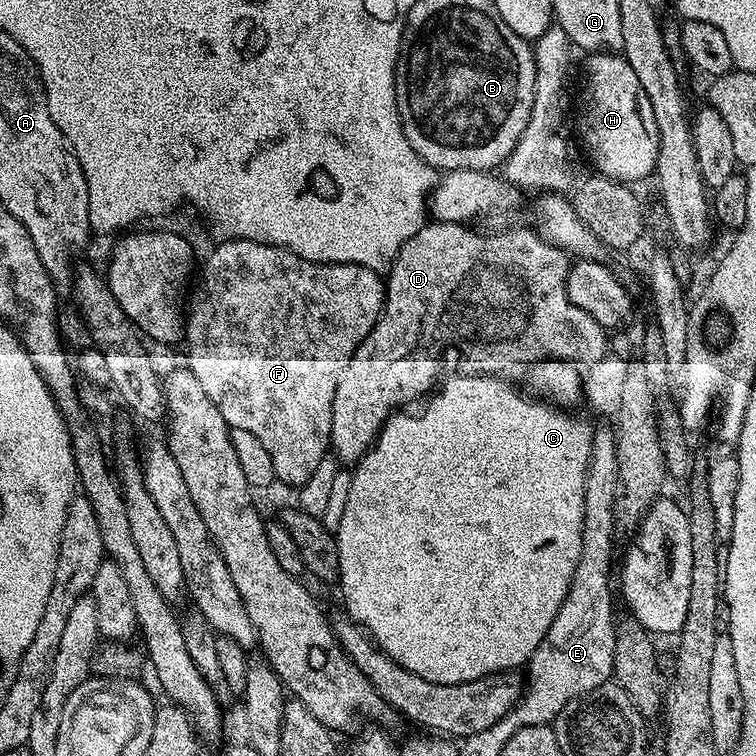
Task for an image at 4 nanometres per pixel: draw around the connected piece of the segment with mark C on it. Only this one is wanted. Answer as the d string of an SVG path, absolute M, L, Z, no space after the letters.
M500 374L490 376L453 376L445 375L439 381L438 387L423 401L424 409L421 412L408 412L412 410L400 410L388 417L386 423L380 427L380 433L376 436L376 443L369 448L367 454L362 457L355 465L352 472L352 485L350 486L350 498L346 498L346 510L342 514L340 529L334 534L336 545L338 546L338 558L340 559L340 579L338 589L344 595L344 608L349 617L355 620L357 624L364 627L364 631L376 641L377 646L381 648L386 655L394 658L406 670L418 674L418 678L426 678L426 682L435 684L461 684L467 680L477 680L483 676L488 676L492 672L507 672L516 670L527 665L531 660L534 650L542 642L542 638L550 630L558 610L568 593L570 582L574 578L574 570L578 558L582 554L582 518L584 517L584 499L586 498L586 474L588 473L588 463L592 453L592 434L593 425L588 425L580 416L572 416L571 411L555 407L539 398L529 398L523 391L519 392L514 385Z

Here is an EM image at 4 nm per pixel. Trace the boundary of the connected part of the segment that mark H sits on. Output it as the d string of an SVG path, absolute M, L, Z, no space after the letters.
M605 50L587 57L588 77L584 80L584 117L580 120L580 136L596 163L599 175L620 183L635 184L653 175L658 158L658 122L654 122L654 110L650 110L650 100L638 82L638 74L623 55Z

